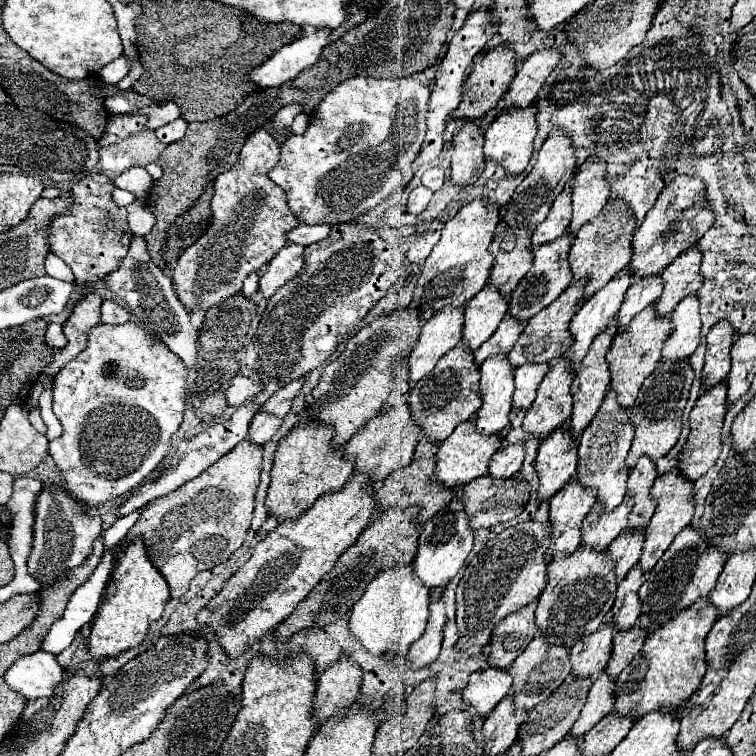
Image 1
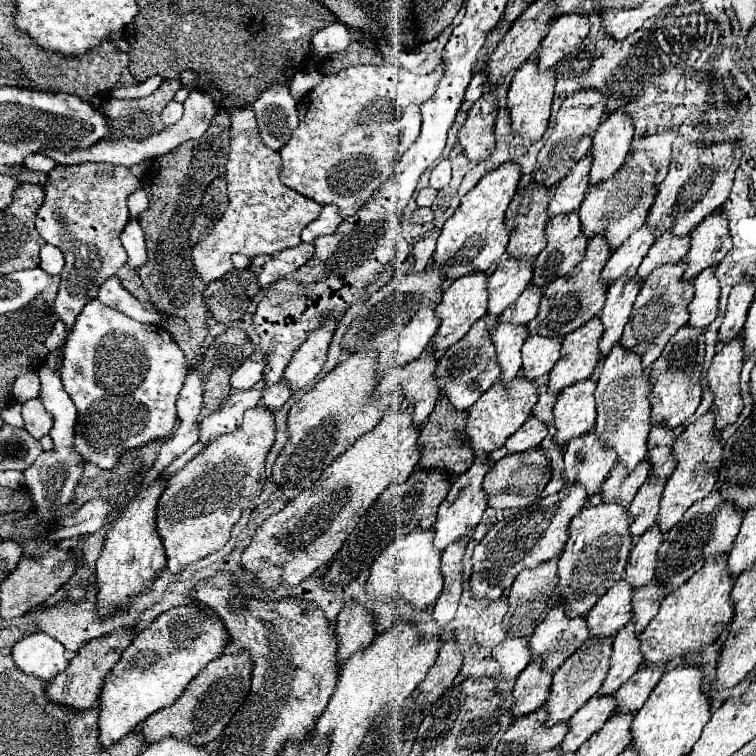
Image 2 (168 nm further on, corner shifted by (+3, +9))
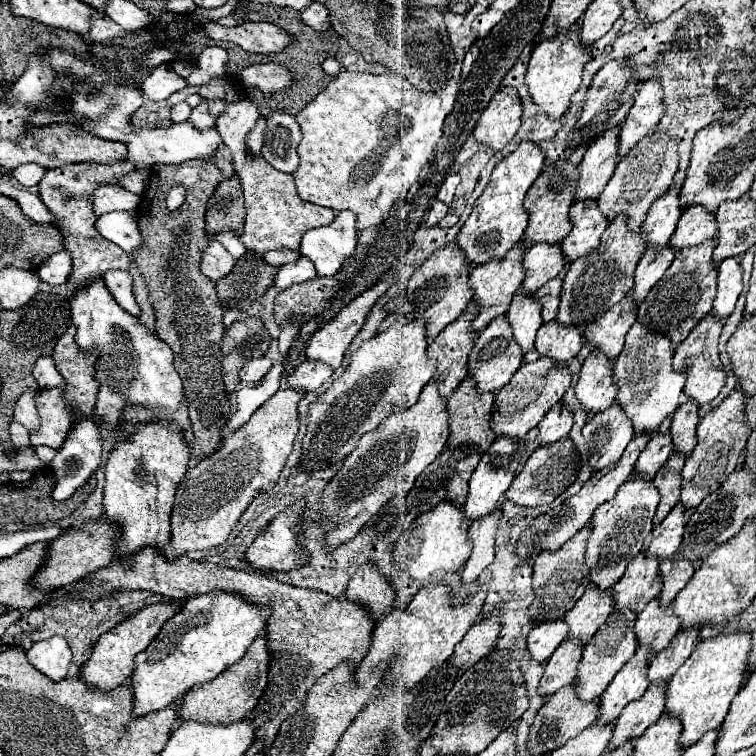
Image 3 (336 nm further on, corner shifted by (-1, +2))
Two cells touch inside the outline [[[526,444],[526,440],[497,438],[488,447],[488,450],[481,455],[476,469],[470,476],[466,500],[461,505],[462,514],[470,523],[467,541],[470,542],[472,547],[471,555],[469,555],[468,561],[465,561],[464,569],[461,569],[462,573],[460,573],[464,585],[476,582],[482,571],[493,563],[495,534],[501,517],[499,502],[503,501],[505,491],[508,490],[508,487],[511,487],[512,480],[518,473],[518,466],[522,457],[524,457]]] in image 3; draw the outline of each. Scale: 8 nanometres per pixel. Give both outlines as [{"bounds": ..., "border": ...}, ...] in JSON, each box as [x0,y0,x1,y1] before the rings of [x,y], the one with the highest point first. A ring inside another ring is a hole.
[{"bounds":[461,437,526,522],"border":[[[501,437],[494,440],[488,450],[481,455],[476,469],[470,476],[465,503],[461,505],[462,514],[467,522],[474,522],[475,519],[480,519],[491,513],[492,510],[499,508],[499,502],[503,501],[505,491],[511,487],[512,480],[518,473],[518,466],[524,457],[526,444],[526,440],[511,440]]]},{"bounds":[460,508,500,585],"border":[[[497,508],[470,523],[467,541],[471,544],[472,552],[460,573],[464,585],[476,582],[482,571],[493,563],[495,534],[500,517]]]}]

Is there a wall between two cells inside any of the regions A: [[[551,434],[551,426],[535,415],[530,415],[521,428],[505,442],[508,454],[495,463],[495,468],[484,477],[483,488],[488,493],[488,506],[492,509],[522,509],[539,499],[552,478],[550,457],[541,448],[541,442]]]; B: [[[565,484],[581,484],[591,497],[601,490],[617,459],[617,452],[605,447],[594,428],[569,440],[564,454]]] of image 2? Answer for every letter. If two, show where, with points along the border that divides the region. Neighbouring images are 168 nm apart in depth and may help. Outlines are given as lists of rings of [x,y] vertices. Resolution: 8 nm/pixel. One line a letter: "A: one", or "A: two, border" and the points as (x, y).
A: two, border (540, 445), (530, 450), (508, 453)
B: one

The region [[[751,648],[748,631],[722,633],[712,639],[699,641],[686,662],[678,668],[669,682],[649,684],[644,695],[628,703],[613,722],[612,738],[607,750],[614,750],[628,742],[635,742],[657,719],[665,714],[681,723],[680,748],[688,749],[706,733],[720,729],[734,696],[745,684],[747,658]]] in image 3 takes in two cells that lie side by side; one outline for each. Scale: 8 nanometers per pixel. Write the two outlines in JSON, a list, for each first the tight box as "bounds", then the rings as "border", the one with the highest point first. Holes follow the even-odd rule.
[{"bounds":[664,631,750,749],"border":[[[748,631],[722,633],[712,639],[701,640],[671,677],[666,688],[664,714],[681,723],[680,748],[688,749],[706,733],[720,729],[734,696],[745,684],[750,648]]]},{"bounds":[607,682,668,750],"border":[[[668,682],[652,683],[644,695],[628,703],[613,722],[612,738],[607,750],[614,750],[628,742],[635,742],[665,711],[665,694]]]}]

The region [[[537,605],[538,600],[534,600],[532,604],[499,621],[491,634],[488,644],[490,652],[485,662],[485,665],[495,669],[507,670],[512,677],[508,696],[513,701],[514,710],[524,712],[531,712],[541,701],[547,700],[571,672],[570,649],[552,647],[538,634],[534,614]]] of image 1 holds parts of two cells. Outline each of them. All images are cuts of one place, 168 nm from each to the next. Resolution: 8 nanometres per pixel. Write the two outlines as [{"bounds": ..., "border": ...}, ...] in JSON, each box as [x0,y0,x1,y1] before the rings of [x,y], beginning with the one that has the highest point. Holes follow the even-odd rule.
[{"bounds":[485,600,539,670],"border":[[[534,600],[532,604],[499,621],[489,640],[490,652],[485,665],[507,670],[522,649],[539,635],[534,614],[537,605],[538,600]]]},{"bounds":[507,636,570,712],"border":[[[543,636],[534,637],[507,669],[507,674],[512,677],[508,696],[513,701],[514,710],[531,712],[541,704],[541,701],[547,700],[547,697],[557,691],[566,677],[570,676],[570,672],[570,649],[552,647],[547,644]]]}]

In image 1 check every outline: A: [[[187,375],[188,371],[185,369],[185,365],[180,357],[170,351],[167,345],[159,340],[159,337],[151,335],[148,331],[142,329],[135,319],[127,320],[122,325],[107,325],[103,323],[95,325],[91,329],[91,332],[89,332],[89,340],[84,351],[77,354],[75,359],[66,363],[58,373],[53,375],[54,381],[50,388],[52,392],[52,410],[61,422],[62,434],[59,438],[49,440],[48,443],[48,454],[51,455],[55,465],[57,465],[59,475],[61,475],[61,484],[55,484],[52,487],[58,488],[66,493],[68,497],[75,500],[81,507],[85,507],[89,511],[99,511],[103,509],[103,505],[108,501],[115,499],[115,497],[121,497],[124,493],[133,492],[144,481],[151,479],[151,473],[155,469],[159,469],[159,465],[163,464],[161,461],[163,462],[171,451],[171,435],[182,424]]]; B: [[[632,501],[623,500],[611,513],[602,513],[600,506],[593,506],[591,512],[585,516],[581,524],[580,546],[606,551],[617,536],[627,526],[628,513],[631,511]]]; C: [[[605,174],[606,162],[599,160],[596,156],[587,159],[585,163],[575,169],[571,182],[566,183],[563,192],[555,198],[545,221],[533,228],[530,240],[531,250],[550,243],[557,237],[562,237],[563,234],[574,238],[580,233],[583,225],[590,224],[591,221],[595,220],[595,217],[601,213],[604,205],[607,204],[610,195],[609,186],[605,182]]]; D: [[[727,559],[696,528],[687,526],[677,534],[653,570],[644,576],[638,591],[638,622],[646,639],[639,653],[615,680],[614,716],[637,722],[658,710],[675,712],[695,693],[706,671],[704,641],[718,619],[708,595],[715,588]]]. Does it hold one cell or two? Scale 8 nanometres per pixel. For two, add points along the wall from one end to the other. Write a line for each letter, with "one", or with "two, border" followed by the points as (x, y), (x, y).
A: one
B: one
C: two, border (571, 182), (569, 187), (571, 215), (565, 230), (566, 233)
D: two, border (707, 597), (702, 597), (673, 616), (659, 630), (646, 636)

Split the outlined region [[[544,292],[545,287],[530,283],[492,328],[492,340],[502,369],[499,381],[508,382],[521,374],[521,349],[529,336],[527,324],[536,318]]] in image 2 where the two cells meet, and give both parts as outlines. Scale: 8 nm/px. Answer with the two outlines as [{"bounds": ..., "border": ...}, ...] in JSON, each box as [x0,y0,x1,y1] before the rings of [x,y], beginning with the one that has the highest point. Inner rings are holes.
[{"bounds":[499,283,545,325],"border":[[[530,283],[521,296],[499,316],[499,321],[516,325],[527,325],[536,318],[545,287]]]},{"bounds":[491,320,529,382],"border":[[[498,320],[491,335],[502,369],[499,381],[508,382],[522,372],[521,349],[529,336],[527,325]]]}]

